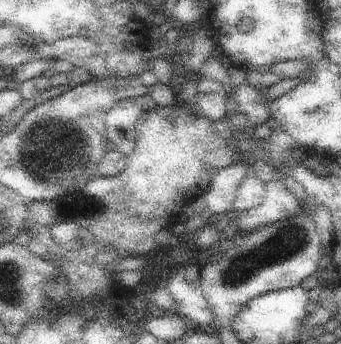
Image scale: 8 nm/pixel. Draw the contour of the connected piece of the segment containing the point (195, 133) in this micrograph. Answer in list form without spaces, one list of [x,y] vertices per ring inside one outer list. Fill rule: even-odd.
[[[176,90],[177,103],[173,106],[156,106],[154,110],[148,111],[146,115],[139,118],[136,125],[136,142],[134,147],[134,152],[128,157],[128,166],[125,171],[115,177],[103,177],[95,176],[89,183],[85,184],[81,189],[72,191],[71,193],[66,193],[65,196],[54,199],[53,201],[27,201],[28,212],[30,213],[30,218],[32,222],[38,223],[39,225],[44,225],[49,228],[53,227],[56,223],[63,223],[66,221],[75,222],[78,226],[82,228],[87,228],[91,234],[94,236],[95,244],[107,244],[108,248],[114,247],[118,253],[123,255],[130,255],[133,257],[145,256],[156,246],[155,236],[163,229],[171,232],[172,228],[176,224],[182,221],[181,218],[181,208],[186,206],[188,203],[193,203],[198,198],[203,196],[203,193],[207,193],[213,178],[225,168],[235,165],[235,146],[222,138],[214,123],[204,115],[197,112],[195,107],[186,105],[185,102],[178,98],[178,90]]]

